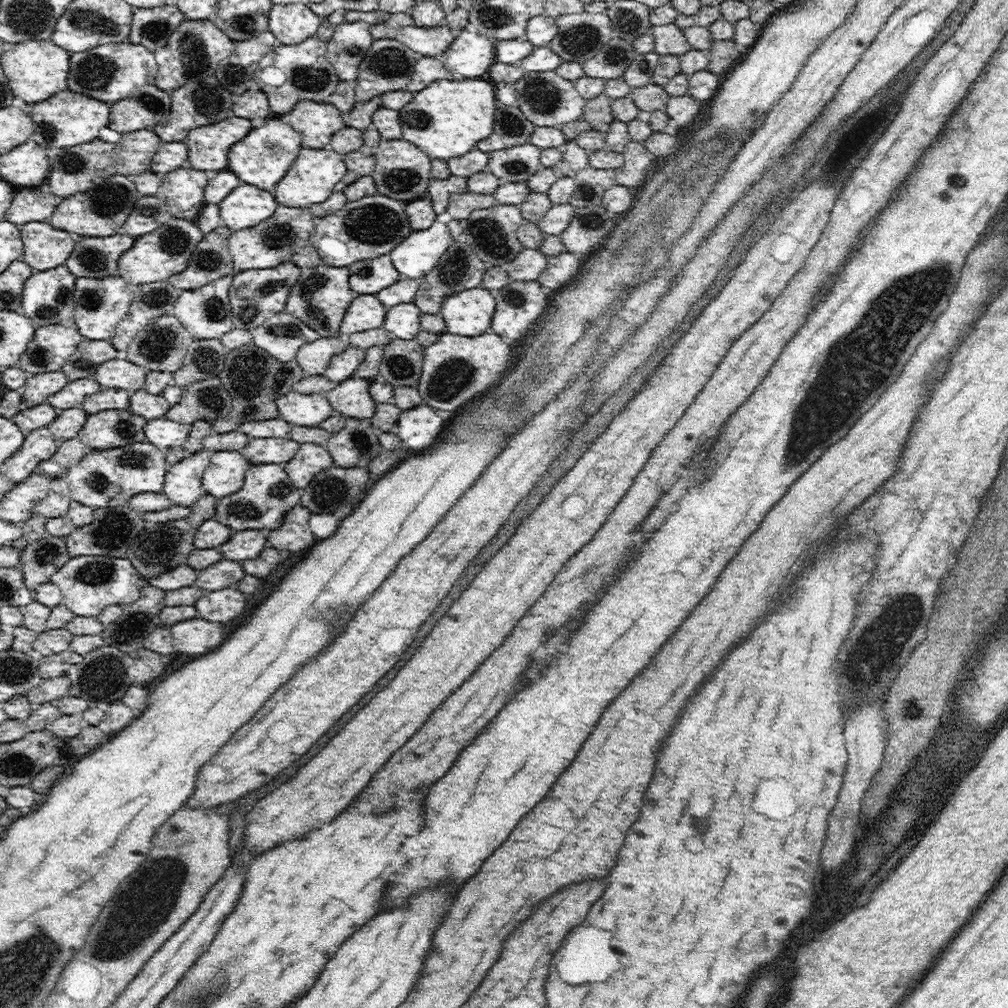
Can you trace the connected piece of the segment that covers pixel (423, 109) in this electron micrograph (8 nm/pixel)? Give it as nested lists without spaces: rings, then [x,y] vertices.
[[[440,79],[438,82],[431,82],[427,87],[424,87],[422,90],[415,93],[413,95],[413,99],[399,110],[403,139],[415,144],[431,159],[439,158],[440,160],[447,161],[448,159],[458,158],[459,156],[470,152],[470,148],[472,148],[472,146],[476,146],[480,140],[484,140],[484,138],[488,138],[488,136],[492,134],[492,128],[494,128],[494,114],[496,114],[496,106],[494,106],[494,102],[498,102],[496,98],[494,98],[494,90],[494,86],[492,86],[490,82],[486,82],[486,80],[462,80],[462,82],[458,82],[458,80]]]

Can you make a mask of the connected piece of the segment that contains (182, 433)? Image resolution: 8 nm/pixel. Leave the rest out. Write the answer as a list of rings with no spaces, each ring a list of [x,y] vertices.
[[[164,416],[147,421],[143,431],[148,441],[160,450],[165,450],[174,445],[182,445],[190,429],[191,425],[174,422]]]

